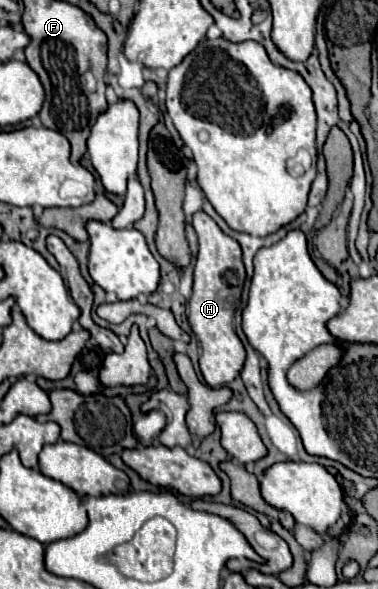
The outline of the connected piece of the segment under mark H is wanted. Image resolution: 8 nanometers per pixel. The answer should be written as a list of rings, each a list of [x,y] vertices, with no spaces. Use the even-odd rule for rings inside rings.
[[[196,211],[192,217],[192,225],[196,229],[200,249],[194,265],[194,287],[188,299],[188,321],[196,339],[202,345],[200,371],[204,381],[210,387],[222,387],[240,373],[246,359],[246,351],[232,329],[234,313],[240,305],[246,271],[238,243],[232,237],[224,235],[212,217],[208,217],[204,211]]]

